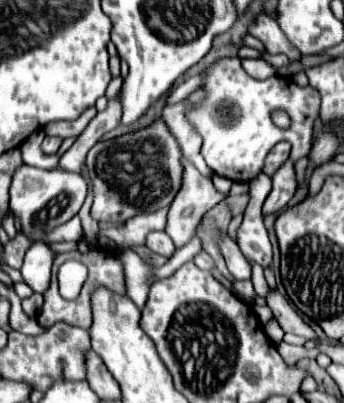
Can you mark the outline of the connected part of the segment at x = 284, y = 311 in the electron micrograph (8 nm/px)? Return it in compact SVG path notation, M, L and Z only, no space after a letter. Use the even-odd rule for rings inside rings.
M270 289L268 295L266 295L266 303L268 307L272 309L276 321L280 323L280 327L288 333L294 333L294 335L300 335L304 339L316 339L316 333L314 329L290 307L290 303L280 295L278 289Z

